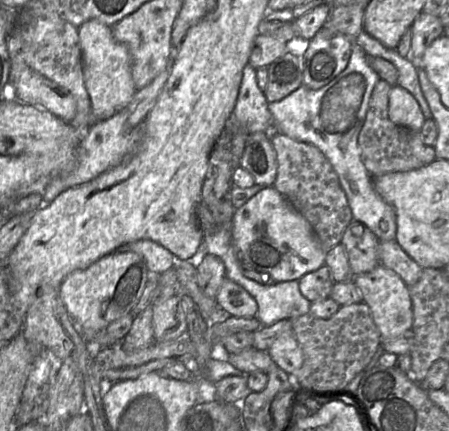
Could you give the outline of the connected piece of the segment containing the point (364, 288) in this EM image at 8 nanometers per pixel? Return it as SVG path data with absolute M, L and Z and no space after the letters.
M380 263L372 271L355 276L354 283L362 295L363 302L370 310L382 341L397 338L412 328L413 310L409 289L394 271Z

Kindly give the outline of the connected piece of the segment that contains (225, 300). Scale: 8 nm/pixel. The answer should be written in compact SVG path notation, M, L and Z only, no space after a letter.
M224 278L216 295L219 307L230 317L256 317L258 305L256 300L239 284Z

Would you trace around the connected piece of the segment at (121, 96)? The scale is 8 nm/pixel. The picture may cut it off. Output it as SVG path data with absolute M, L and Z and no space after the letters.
M93 19L84 22L78 30L92 117L96 122L102 122L126 108L137 92L131 73L130 54L127 47L114 38L110 26Z

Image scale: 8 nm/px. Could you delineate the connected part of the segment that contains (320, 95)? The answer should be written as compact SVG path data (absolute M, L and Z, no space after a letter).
M365 30L354 40L347 67L328 84L317 90L302 84L285 98L268 103L268 109L277 131L291 139L316 146L326 156L338 175L353 219L366 225L379 241L390 241L396 239L395 209L376 192L373 176L361 160L358 144L358 136L365 122L372 91L380 79L370 67L368 56L381 57L392 63L398 71L397 84L414 96L426 119L433 118L421 90L418 67L410 58L402 57L395 49L387 48Z

